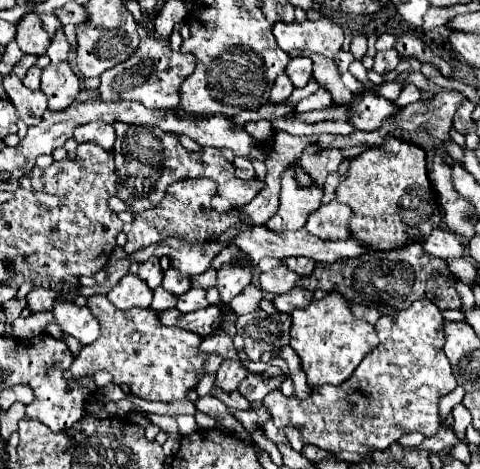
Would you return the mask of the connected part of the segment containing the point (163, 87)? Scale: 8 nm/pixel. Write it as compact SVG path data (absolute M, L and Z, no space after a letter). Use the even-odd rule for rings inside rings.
M138 23L138 35L140 35L140 45L134 51L134 57L116 65L114 69L102 73L102 77L100 77L102 83L98 87L100 97L104 97L106 101L136 99L152 109L178 107L178 103L180 103L178 89L180 89L182 81L186 81L186 77L190 77L190 73L194 73L196 61L190 55L172 53L172 49L168 47L170 41L158 33L148 33L146 25L142 25L142 23Z

